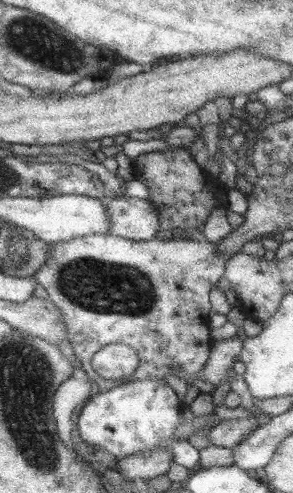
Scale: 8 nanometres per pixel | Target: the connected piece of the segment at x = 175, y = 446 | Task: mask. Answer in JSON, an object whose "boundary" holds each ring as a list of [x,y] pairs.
{"boundary":[[[156,379],[119,381],[114,388],[93,394],[80,407],[76,430],[86,444],[102,447],[118,459],[145,450],[167,448],[170,450],[171,461],[191,472],[197,468],[199,450],[187,440],[175,439],[176,427],[181,423],[178,416],[184,407],[174,390],[164,381]]]}

